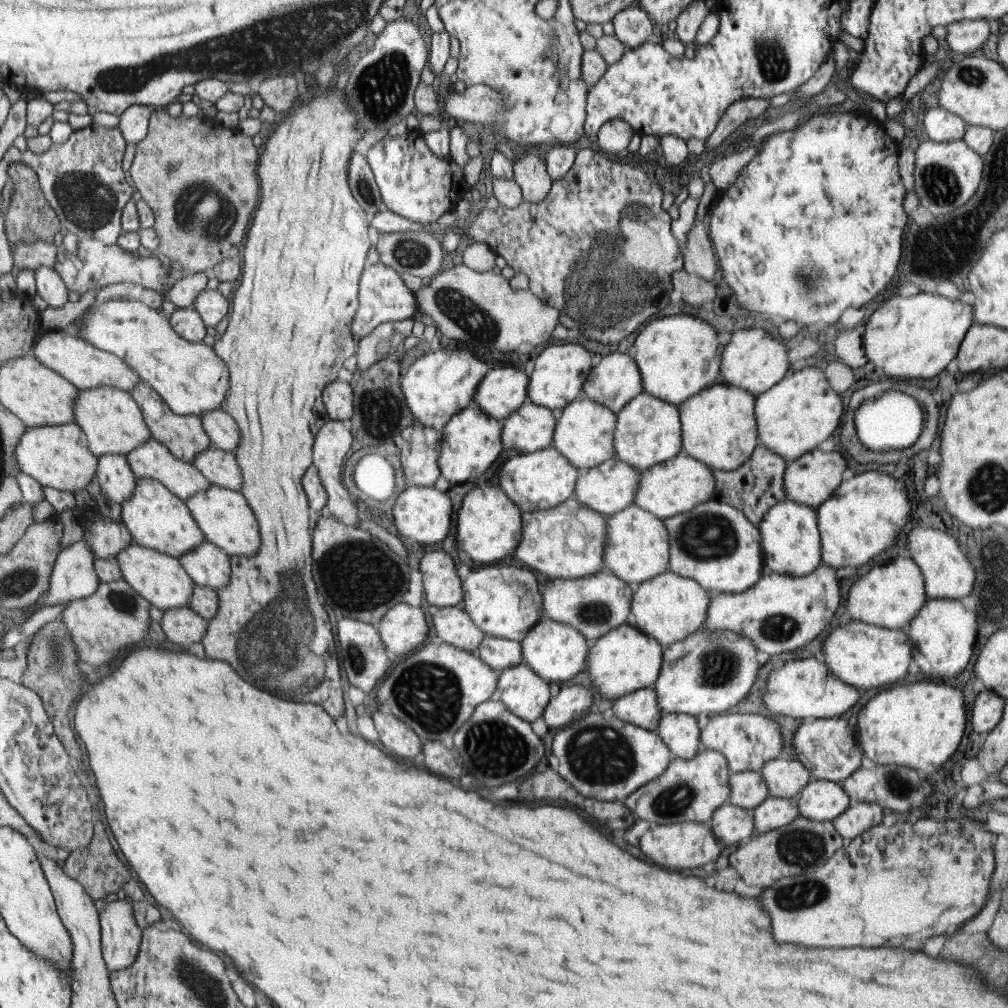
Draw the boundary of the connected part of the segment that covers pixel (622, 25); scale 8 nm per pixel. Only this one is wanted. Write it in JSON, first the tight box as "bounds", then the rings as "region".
{"bounds":[613,8,652,49],"region":[[[627,8],[613,18],[615,38],[627,49],[634,49],[644,44],[652,34],[652,20],[649,13],[640,8]]]}

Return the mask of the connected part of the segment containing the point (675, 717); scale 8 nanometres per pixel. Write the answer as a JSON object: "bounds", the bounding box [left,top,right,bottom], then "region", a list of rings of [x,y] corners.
{"bounds":[656,714,700,760],"region":[[[663,714],[656,732],[665,741],[670,752],[676,754],[677,758],[690,760],[696,756],[700,740],[698,740],[698,726],[696,726],[694,715]]]}

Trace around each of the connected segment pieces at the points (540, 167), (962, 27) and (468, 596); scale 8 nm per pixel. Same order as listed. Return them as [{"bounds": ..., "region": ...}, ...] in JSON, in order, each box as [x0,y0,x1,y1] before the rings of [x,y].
[{"bounds":[514,150,553,203],"region":[[[536,150],[528,151],[522,158],[514,161],[514,180],[520,185],[523,200],[528,203],[543,201],[553,186],[544,155],[538,155]]]},{"bounds":[946,20,994,56],"region":[[[961,20],[947,24],[946,41],[954,53],[969,56],[993,36],[994,24],[988,20]]]},{"bounds":[462,566,542,642],"region":[[[494,566],[494,568],[480,568],[462,579],[462,589],[465,599],[462,608],[473,619],[473,623],[486,636],[500,637],[520,642],[536,626],[542,614],[542,592],[538,590],[538,580],[532,570],[518,566]]]}]

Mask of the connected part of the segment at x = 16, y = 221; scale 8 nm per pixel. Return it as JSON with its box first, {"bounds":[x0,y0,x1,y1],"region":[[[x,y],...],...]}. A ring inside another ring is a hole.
{"bounds":[6,161,62,245],"region":[[[22,161],[10,163],[7,172],[8,178],[14,184],[14,195],[12,195],[10,208],[6,216],[10,245],[15,245],[16,241],[35,240],[43,240],[46,244],[54,243],[54,236],[58,236],[58,232],[62,232],[62,221],[61,217],[58,216],[57,209],[45,198],[37,174],[33,171],[33,168],[30,168],[30,165],[26,165]],[[40,200],[42,200],[42,210],[40,215],[34,218],[32,213],[34,208],[40,204]]]}

